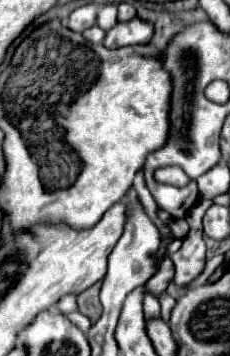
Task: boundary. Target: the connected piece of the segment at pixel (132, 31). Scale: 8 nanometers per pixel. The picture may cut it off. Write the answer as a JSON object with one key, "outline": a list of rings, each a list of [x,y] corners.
{"outline":[[[134,17],[130,21],[116,23],[104,39],[106,47],[124,47],[124,45],[150,45],[154,37],[154,23]]]}

